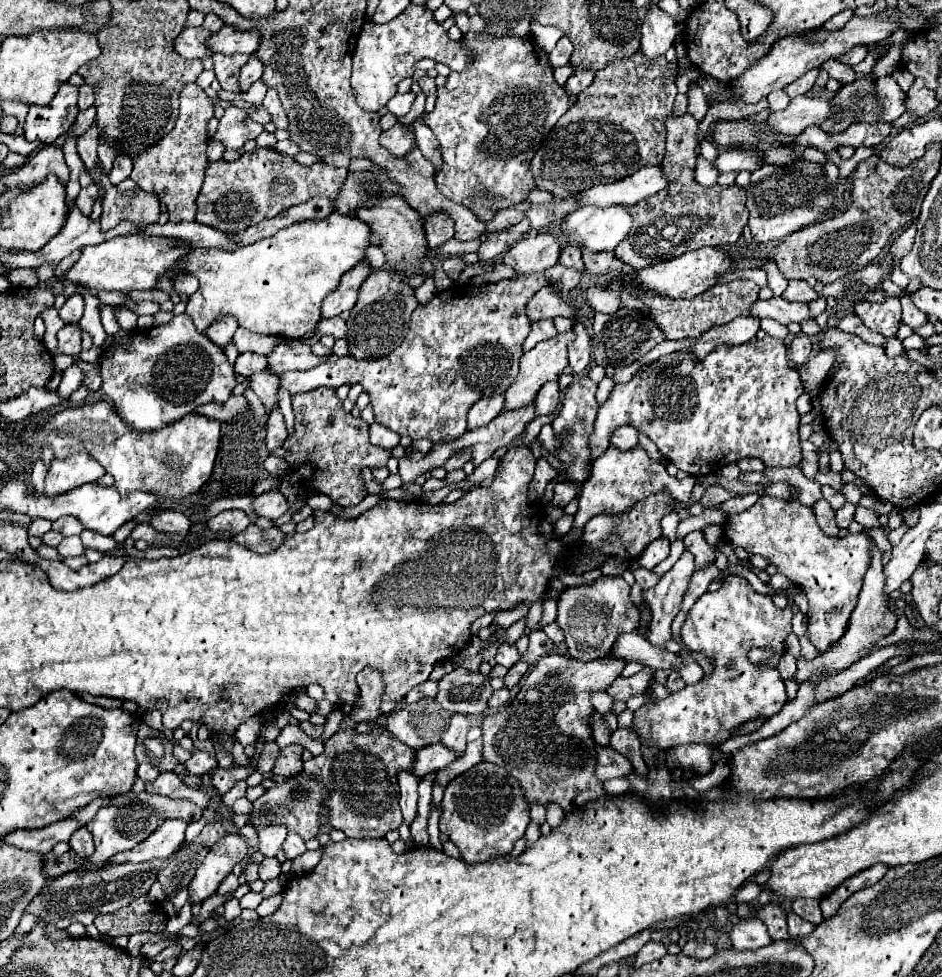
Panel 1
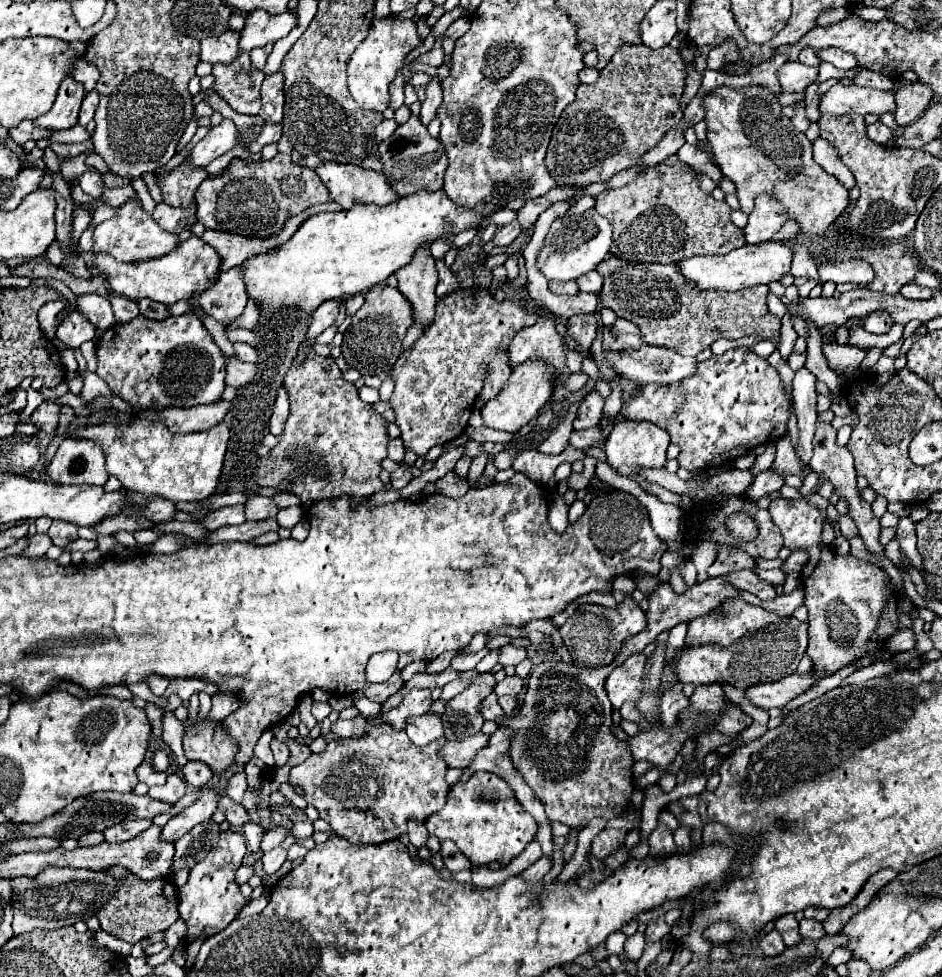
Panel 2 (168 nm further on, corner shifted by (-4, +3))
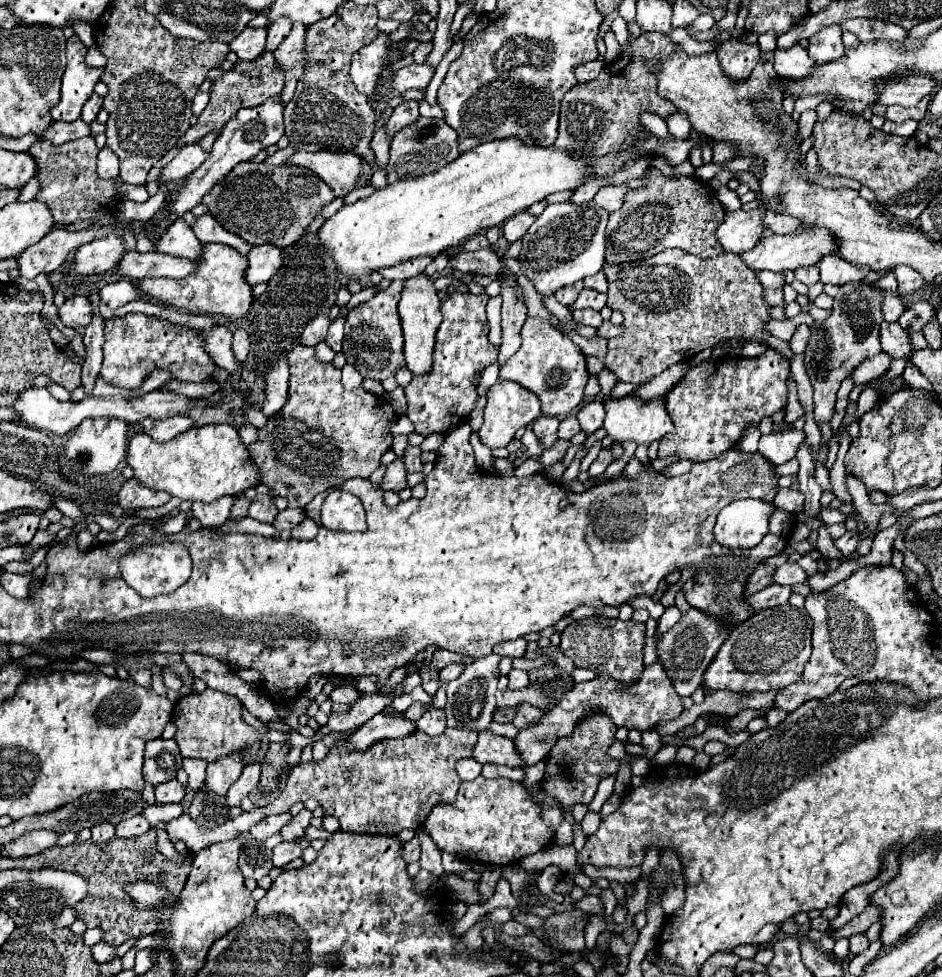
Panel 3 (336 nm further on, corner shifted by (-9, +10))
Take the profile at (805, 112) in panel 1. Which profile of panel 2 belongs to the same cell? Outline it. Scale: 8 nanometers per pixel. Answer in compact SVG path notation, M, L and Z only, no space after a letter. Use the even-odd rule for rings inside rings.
M832 86L820 100L818 112L820 114L884 114L894 112L894 92L884 92L876 88L862 88L862 86Z

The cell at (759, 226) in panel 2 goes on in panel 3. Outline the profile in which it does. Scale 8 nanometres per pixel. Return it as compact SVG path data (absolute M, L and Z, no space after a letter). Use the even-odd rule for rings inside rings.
M739 209L725 215L725 221L717 229L717 243L723 247L723 251L731 251L735 255L751 251L765 229L761 225L761 215L763 215L761 209L755 211Z

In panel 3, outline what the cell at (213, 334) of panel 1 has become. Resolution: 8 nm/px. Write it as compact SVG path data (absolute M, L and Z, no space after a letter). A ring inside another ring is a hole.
M259 245L249 251L249 269L247 281L249 285L257 285L261 281L271 279L279 267L283 265L283 249L273 245Z

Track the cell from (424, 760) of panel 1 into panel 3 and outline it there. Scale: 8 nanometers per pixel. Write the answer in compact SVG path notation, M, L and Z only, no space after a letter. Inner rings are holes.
M487 731L479 733L479 741L473 749L473 757L479 763L495 763L507 767L525 767L527 763L521 759L515 743L507 737L499 737Z

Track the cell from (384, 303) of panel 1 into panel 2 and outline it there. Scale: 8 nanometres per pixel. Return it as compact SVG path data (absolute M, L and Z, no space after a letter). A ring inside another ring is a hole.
M378 284L370 288L366 294L364 306L352 316L350 328L344 332L342 342L342 356L346 358L348 366L362 372L362 374L386 374L400 356L402 340L406 330L412 324L412 308L410 302L398 292L398 288L388 284Z

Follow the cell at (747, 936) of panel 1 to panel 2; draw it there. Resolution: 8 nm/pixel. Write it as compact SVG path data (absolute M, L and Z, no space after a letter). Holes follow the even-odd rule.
M776 930L764 934L764 936L758 940L758 946L760 946L760 950L762 950L766 956L776 956L778 952L782 952L782 948L786 948L784 942L782 942L782 936L780 936Z

